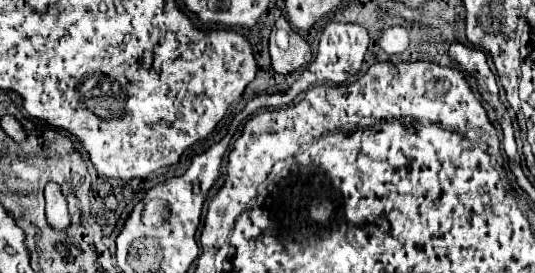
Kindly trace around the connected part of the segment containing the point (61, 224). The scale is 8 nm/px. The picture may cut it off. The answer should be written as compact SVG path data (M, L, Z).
M49 182L49 188L45 190L45 200L47 200L47 220L55 230L67 230L69 228L69 212L67 212L67 202L59 188Z

